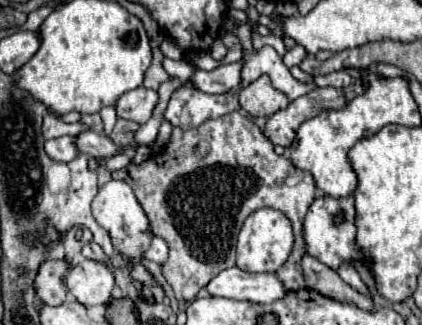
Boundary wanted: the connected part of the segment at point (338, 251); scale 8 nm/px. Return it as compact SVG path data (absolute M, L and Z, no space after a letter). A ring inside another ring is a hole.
M318 194L316 200L312 202L308 214L304 216L304 236L306 236L306 252L326 264L332 270L338 270L342 264L360 264L370 270L370 258L362 256L362 250L356 244L356 224L354 224L354 198L344 196L344 198L332 198L332 196L322 196ZM344 210L346 218L340 226L332 222L334 212Z

